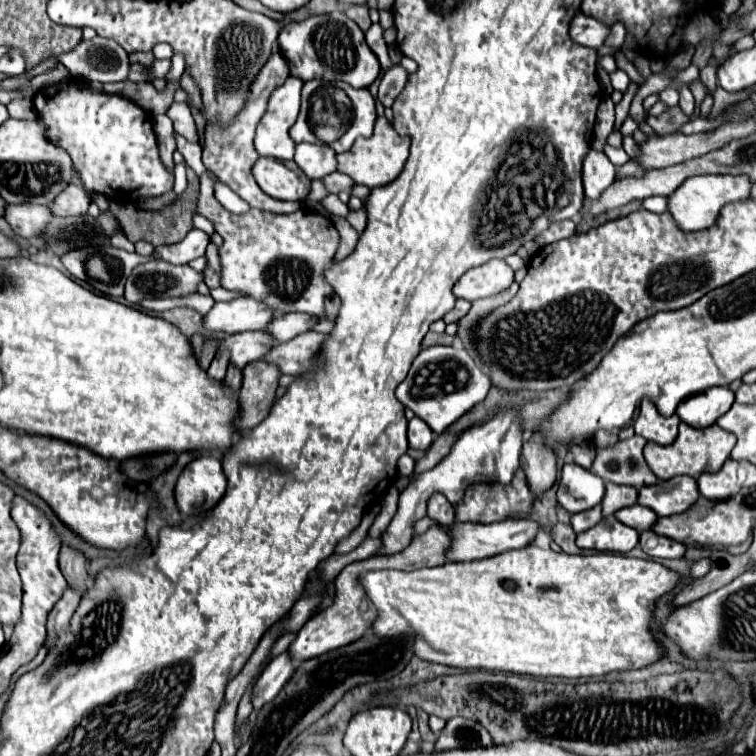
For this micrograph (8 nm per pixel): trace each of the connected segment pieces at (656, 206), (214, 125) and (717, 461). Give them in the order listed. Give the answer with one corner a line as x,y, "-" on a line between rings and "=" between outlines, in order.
648,197
648,199
644,199
640,211
664,213
664,211
666,211
666,197
=
272,53
270,59
266,61
266,65
258,71
258,77
254,77
254,83
250,83
250,89
248,89
248,99
246,99
246,105
240,109
240,113
226,125
222,125
218,119
210,119
206,123
206,139
204,139
204,149
202,149
202,161
204,161
204,167
208,171
212,171
224,185
228,185
234,193
238,193
250,207
256,207
256,209
264,209
264,211
272,211
272,213
294,213
296,209
304,207
304,203
296,203
296,201
278,201
278,199
272,199
268,197
260,187
258,183
254,181
250,169
252,165
256,163
258,159
258,153
252,145
252,139
254,139
254,131
256,131
256,125
260,121
260,117
264,115
266,111
266,103
268,103
268,97
272,95
272,91
276,87
280,87
286,79
288,79
288,65
286,65
286,59
280,55
280,53
=
680,423
680,433
672,445
662,447
658,443
646,443
644,457
648,467
658,479
670,479
676,475
690,475
696,479
700,473
716,473
720,465
730,457
734,445
736,437
718,425
710,425
706,429
694,429
686,423

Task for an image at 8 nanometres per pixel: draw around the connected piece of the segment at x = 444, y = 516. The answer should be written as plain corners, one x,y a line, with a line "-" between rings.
434,493
428,501
428,517
448,527
456,521
456,511
454,505
442,493

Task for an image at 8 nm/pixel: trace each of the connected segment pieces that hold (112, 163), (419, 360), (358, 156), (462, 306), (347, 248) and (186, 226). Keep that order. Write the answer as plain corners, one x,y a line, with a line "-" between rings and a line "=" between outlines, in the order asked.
68,81
38,91
34,105
38,105
38,121
46,137
66,149
88,191
102,193
108,199
116,199
118,191
124,191
130,199
138,199
156,197
172,189
172,175
158,157
158,139
152,121
134,101
=
434,345
422,349
416,355
408,377
396,389
396,397
404,407
410,407
416,417
426,421
434,433
440,435
448,425
460,419
476,403
480,403
486,397
490,385
492,383
488,375
476,365
474,357
466,349
=
378,117
372,137
358,139
358,141
354,141
352,149
336,155
336,161
338,161
336,171
346,173
358,185
366,185
366,187
374,189
374,187
382,187
382,185
394,181
400,175
406,159
408,159
408,139
400,137
394,131
394,127
386,121
386,117
=
458,299
458,301
456,301
456,307
454,307
450,313
444,315
444,321
446,321
446,323
456,323
456,321
460,321
468,311
470,311
470,303
464,301
464,299
=
332,217
338,233
340,233
340,247
338,247
338,253
336,253
336,259
344,259
346,255
350,255
356,247
356,241
358,241
358,233
350,227
350,223
342,217
=
188,169
188,187
182,195
176,197
174,201
174,207
164,207
162,211
142,211
142,209
136,209
134,205
120,205
120,203
112,203
112,213
116,215
116,219
120,221
120,227
124,231
124,235
136,243
140,239
152,243
154,247
158,245
172,245
172,243
178,243
186,237
186,233
192,229
192,215
194,215
194,203
196,203
196,197
198,197
198,175

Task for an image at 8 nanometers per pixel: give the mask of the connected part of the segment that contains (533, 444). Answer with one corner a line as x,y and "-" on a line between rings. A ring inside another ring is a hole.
538,433
524,441
520,465
534,497
544,495
556,483
556,455
542,445
542,437

